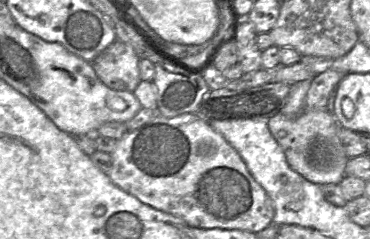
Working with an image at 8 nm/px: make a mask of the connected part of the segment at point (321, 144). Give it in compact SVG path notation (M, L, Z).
M311 110L298 117L285 117L278 112L268 119L267 125L295 172L316 184L339 184L343 179L349 158L340 143L333 114L327 110Z

